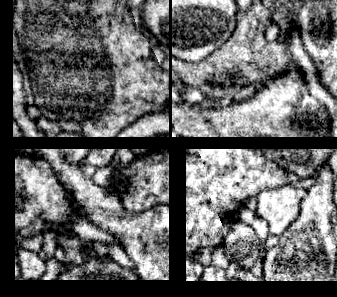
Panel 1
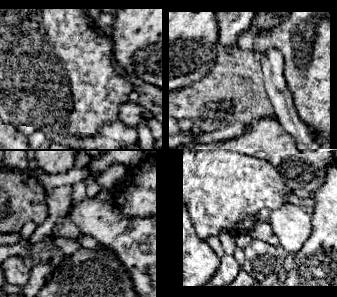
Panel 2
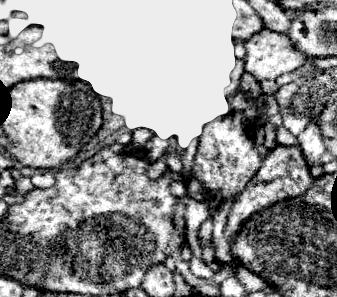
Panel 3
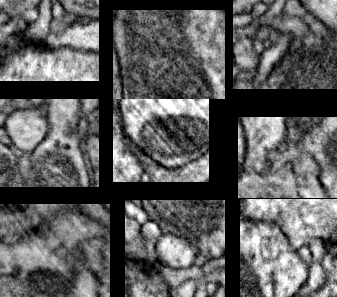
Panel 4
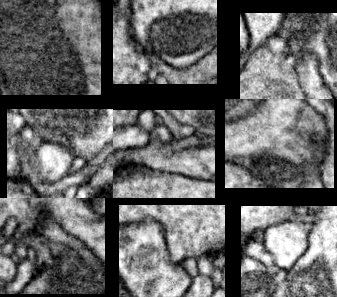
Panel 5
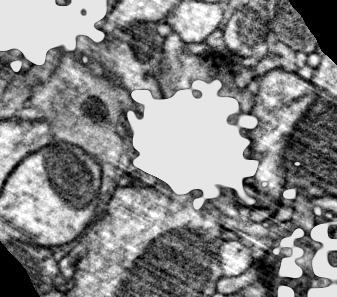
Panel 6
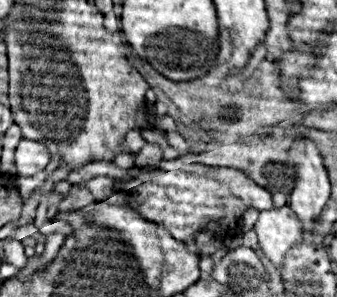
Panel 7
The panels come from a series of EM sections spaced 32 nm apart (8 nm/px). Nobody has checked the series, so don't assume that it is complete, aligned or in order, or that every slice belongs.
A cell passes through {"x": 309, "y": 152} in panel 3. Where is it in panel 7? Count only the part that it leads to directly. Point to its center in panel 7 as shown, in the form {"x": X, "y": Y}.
{"x": 205, "y": 291}

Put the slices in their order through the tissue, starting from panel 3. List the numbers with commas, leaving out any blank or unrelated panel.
3, 7, 6, 4, 2, 5, 1

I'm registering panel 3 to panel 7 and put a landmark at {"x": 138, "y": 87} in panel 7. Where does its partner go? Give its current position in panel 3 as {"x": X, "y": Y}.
{"x": 107, "y": 158}

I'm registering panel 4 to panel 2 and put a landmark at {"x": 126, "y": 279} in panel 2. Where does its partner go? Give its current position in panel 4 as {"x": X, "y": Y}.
{"x": 253, "y": 291}

